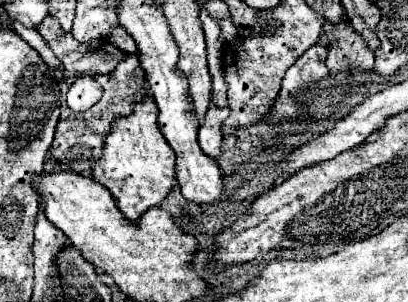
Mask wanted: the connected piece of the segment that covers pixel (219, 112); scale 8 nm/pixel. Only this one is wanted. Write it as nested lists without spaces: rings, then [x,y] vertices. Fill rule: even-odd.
[[[210,103],[206,117],[200,123],[198,129],[198,143],[202,147],[202,151],[210,157],[218,157],[220,155],[220,143],[222,143],[222,121],[228,117],[230,109],[228,107],[216,107],[214,103]]]

